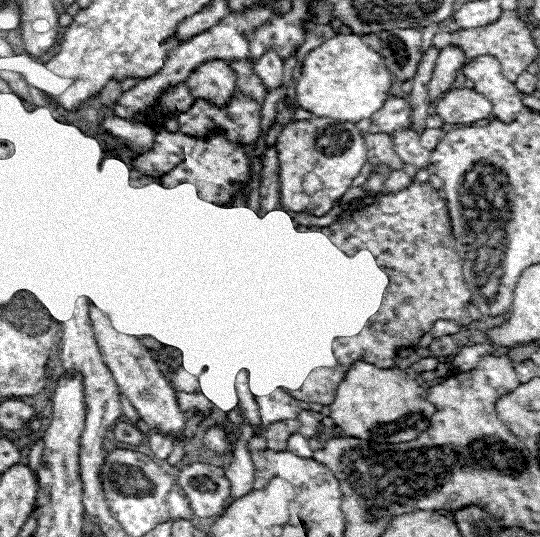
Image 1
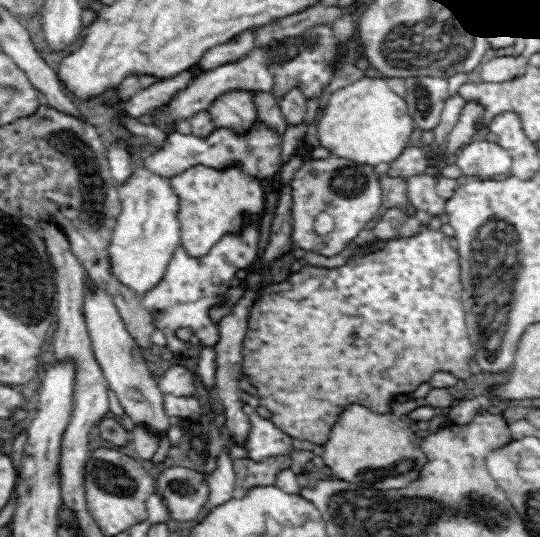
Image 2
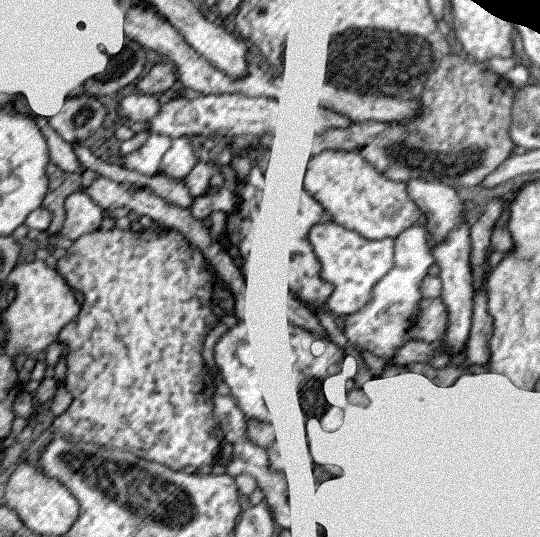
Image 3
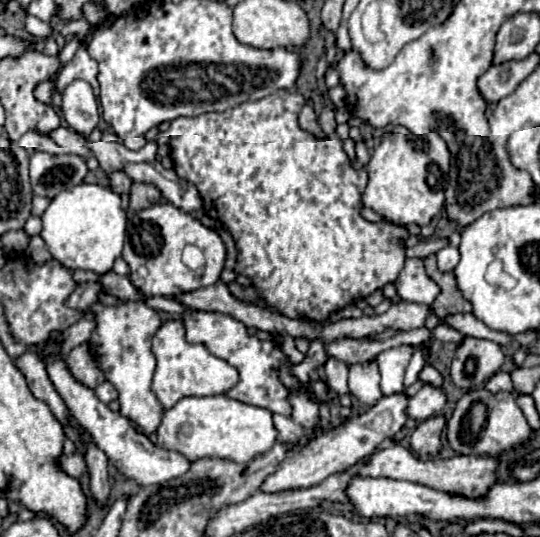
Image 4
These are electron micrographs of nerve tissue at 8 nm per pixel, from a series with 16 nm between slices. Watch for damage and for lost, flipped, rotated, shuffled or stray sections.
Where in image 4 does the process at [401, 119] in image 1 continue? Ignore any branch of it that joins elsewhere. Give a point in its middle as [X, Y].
[120, 184]

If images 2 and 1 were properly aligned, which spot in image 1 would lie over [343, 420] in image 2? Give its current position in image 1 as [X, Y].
[348, 378]

